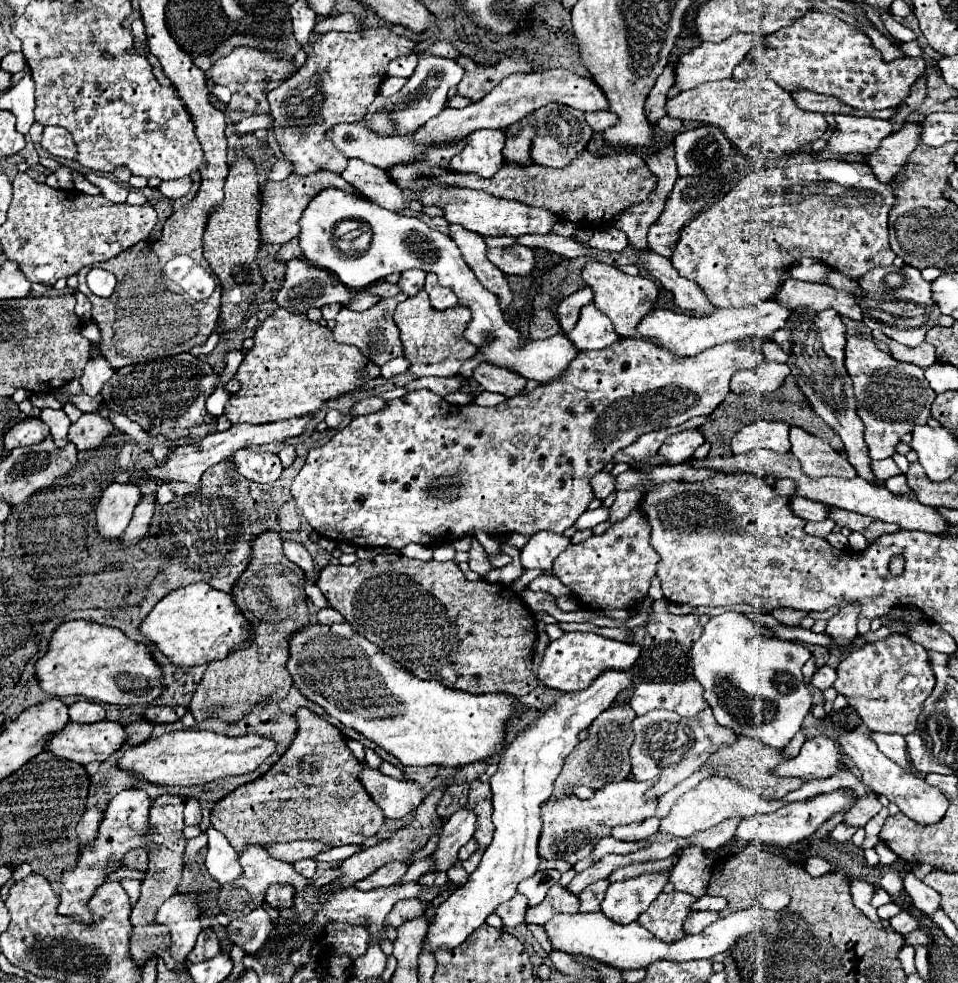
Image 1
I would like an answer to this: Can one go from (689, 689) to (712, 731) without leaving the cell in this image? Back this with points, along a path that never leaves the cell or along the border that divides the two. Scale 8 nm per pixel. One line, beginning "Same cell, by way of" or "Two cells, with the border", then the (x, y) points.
Two cells, with the border (636, 716), (645, 715), (645, 713), (654, 710), (667, 710), (679, 713), (683, 717), (692, 717), (693, 715), (698, 715), (708, 706)

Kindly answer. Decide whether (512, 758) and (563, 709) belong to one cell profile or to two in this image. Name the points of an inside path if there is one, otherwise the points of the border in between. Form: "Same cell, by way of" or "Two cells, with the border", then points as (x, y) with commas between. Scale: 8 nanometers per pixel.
Same cell, by way of (541, 736)

